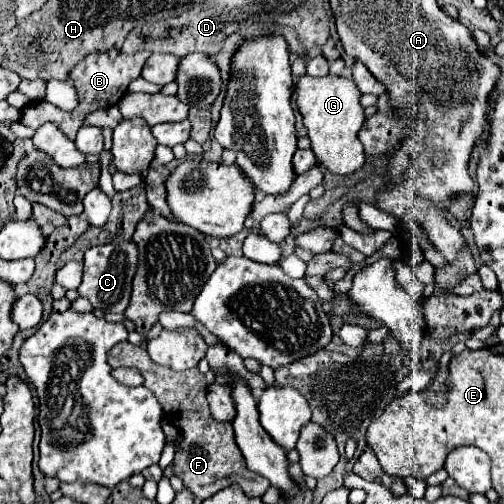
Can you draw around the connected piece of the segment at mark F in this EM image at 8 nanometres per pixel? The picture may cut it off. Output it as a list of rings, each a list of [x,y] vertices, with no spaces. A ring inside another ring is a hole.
[[[121,342],[119,346],[113,346],[111,354],[107,354],[107,356],[109,356],[111,368],[121,368],[121,366],[139,368],[141,374],[145,376],[143,386],[147,386],[155,394],[155,398],[159,400],[159,404],[163,408],[163,414],[167,418],[171,418],[175,428],[179,428],[183,432],[183,442],[175,456],[175,474],[183,480],[185,488],[191,488],[195,498],[205,500],[231,484],[241,486],[241,490],[247,496],[263,496],[265,494],[265,490],[271,484],[267,478],[247,470],[243,454],[233,440],[235,436],[233,436],[231,422],[217,422],[211,418],[209,404],[205,398],[205,394],[207,394],[205,376],[197,368],[191,368],[185,372],[175,372],[171,368],[163,368],[151,360],[151,356],[147,354],[145,348],[133,346],[131,342]]]

